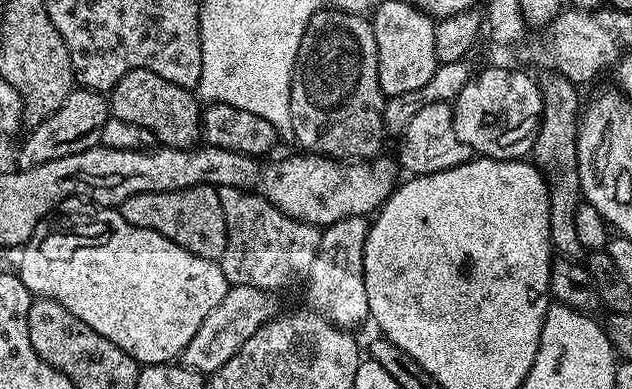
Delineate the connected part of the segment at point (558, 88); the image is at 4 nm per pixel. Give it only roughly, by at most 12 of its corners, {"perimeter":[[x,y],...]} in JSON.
{"perimeter":[[540,76],[531,159],[549,184],[553,250],[581,261],[575,230],[578,84]]}

